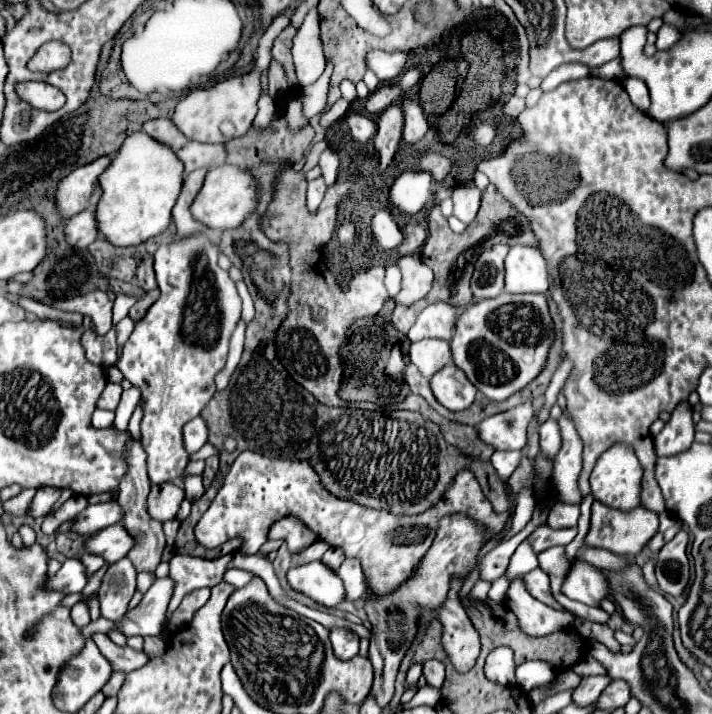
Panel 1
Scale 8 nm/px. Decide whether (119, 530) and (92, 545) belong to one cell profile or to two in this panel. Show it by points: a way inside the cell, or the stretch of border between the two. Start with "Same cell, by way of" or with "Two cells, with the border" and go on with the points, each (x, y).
Same cell, by way of (105, 539)

